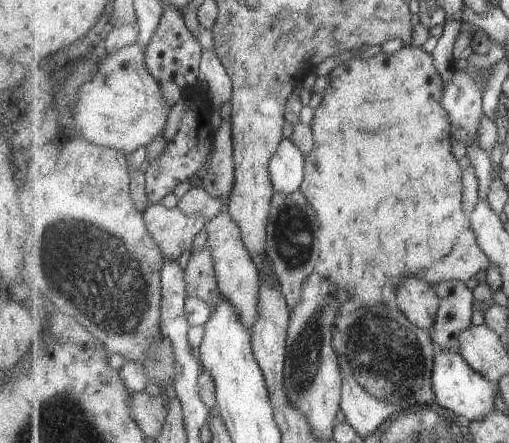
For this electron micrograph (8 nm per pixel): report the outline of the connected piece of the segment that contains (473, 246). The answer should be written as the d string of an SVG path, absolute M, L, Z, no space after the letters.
M471 228L463 231L453 253L437 263L432 263L424 273L418 273L416 277L431 285L450 279L467 282L482 269L487 271L492 263L480 248L475 232Z

